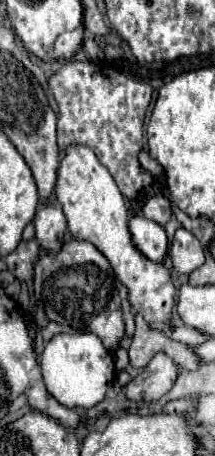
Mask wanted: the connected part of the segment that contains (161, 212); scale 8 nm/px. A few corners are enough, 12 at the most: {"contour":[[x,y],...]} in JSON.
{"contour":[[152,196],[142,216],[164,226],[172,212],[166,196]]}

